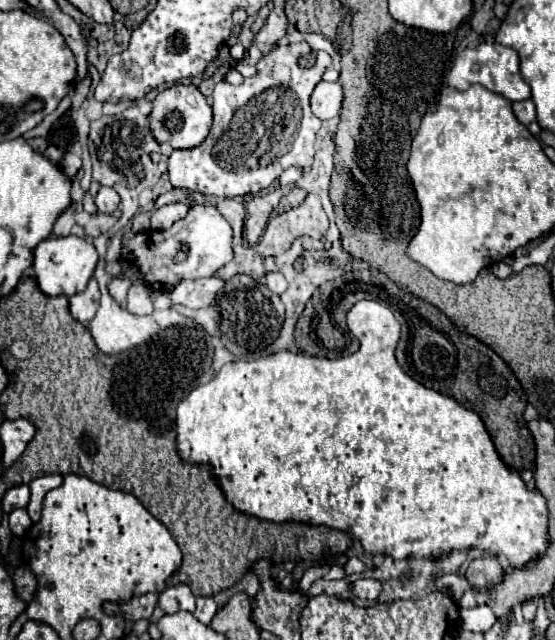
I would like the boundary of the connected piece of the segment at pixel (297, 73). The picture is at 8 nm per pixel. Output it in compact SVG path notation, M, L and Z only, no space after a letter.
M306 42L278 44L270 54L266 54L258 62L258 74L246 78L242 86L218 82L212 92L214 124L210 128L210 134L200 146L190 150L174 150L170 156L168 174L172 186L198 190L202 194L234 198L244 196L248 192L256 194L264 188L270 188L290 166L308 172L314 160L314 138L320 130L320 120L310 112L310 94L312 88L322 80L322 74L328 66L330 56L326 52L312 52L312 48Z

